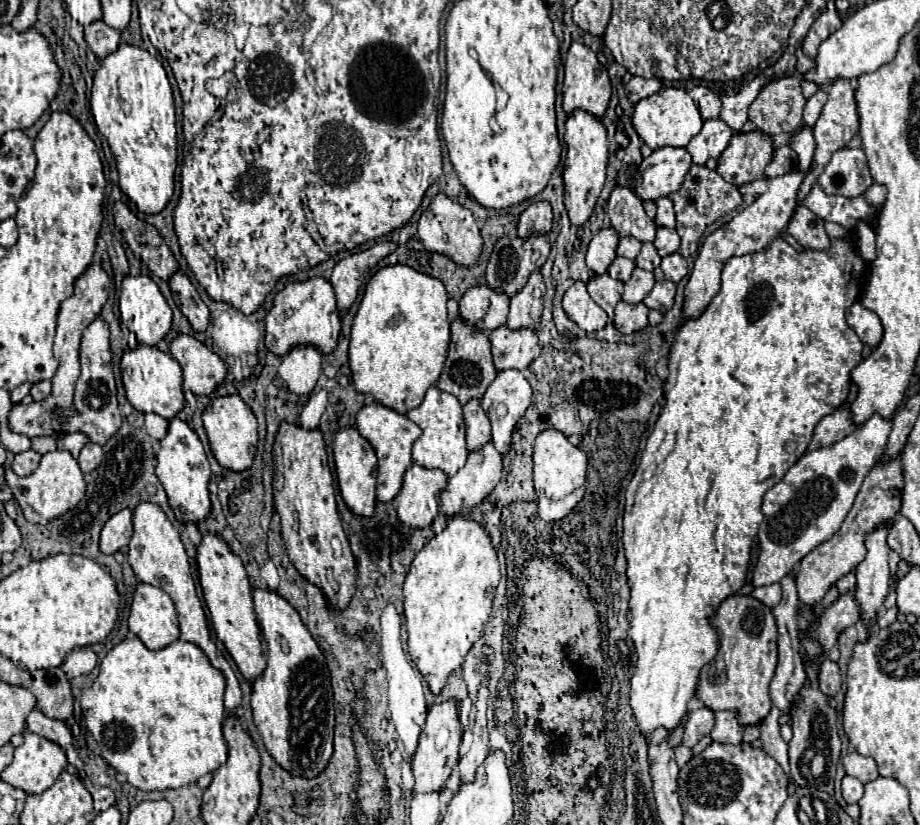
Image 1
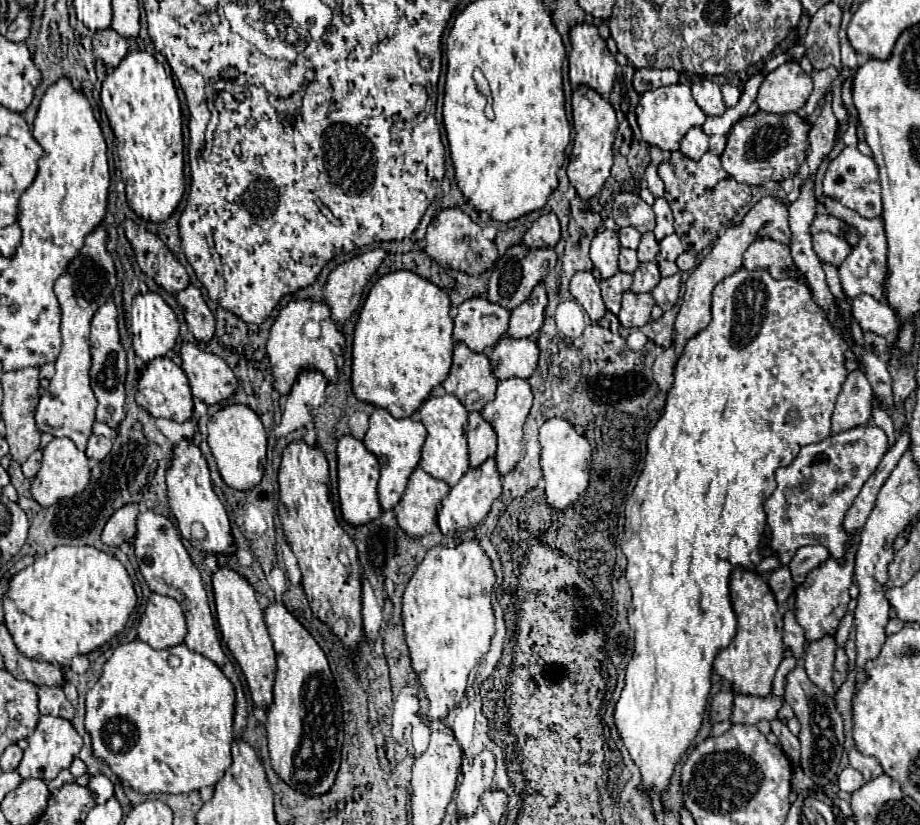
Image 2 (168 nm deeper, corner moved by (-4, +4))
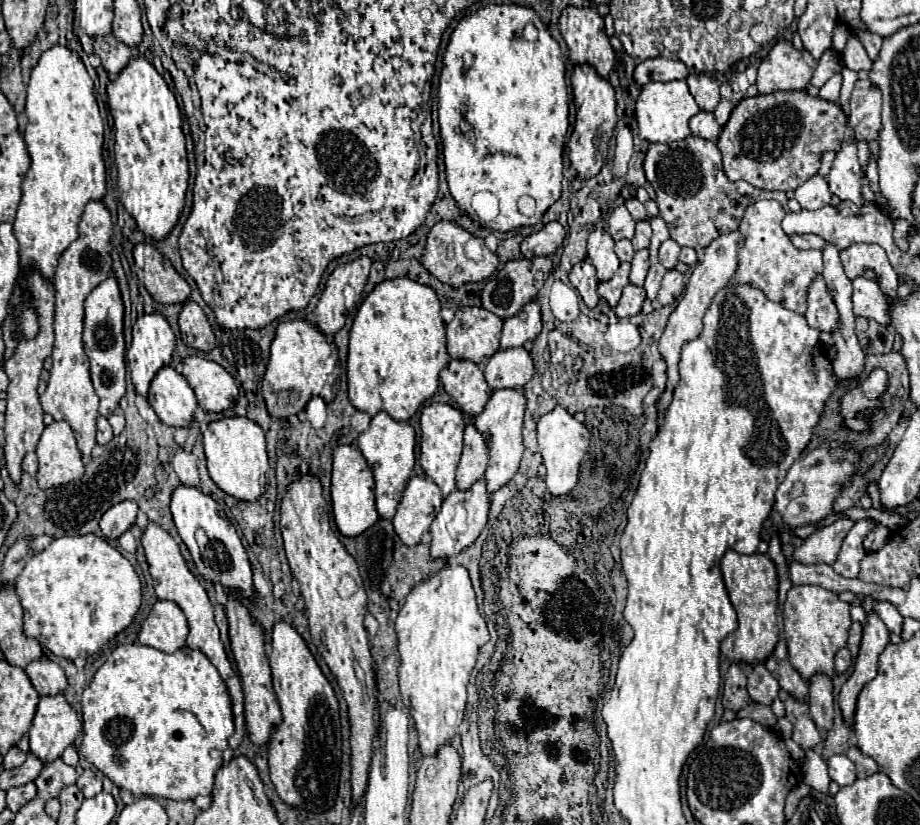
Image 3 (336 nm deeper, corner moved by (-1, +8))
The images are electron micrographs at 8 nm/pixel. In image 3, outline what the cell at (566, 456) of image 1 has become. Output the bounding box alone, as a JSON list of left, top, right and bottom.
[538,406,590,496]

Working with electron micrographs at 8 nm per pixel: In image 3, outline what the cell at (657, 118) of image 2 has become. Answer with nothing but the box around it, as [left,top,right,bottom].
[636,80,700,144]

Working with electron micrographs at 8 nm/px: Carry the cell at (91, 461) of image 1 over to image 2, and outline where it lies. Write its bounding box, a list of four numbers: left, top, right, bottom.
[87,436,111,460]

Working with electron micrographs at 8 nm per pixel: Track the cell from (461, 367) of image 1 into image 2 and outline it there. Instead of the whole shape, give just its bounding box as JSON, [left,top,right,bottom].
[443,342,497,412]

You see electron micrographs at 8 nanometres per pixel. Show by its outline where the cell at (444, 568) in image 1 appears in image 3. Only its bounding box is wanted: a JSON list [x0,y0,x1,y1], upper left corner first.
[396,566,488,756]

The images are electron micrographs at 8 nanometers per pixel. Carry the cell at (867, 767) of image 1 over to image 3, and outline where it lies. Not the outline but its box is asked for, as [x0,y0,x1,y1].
[846,746,878,778]

